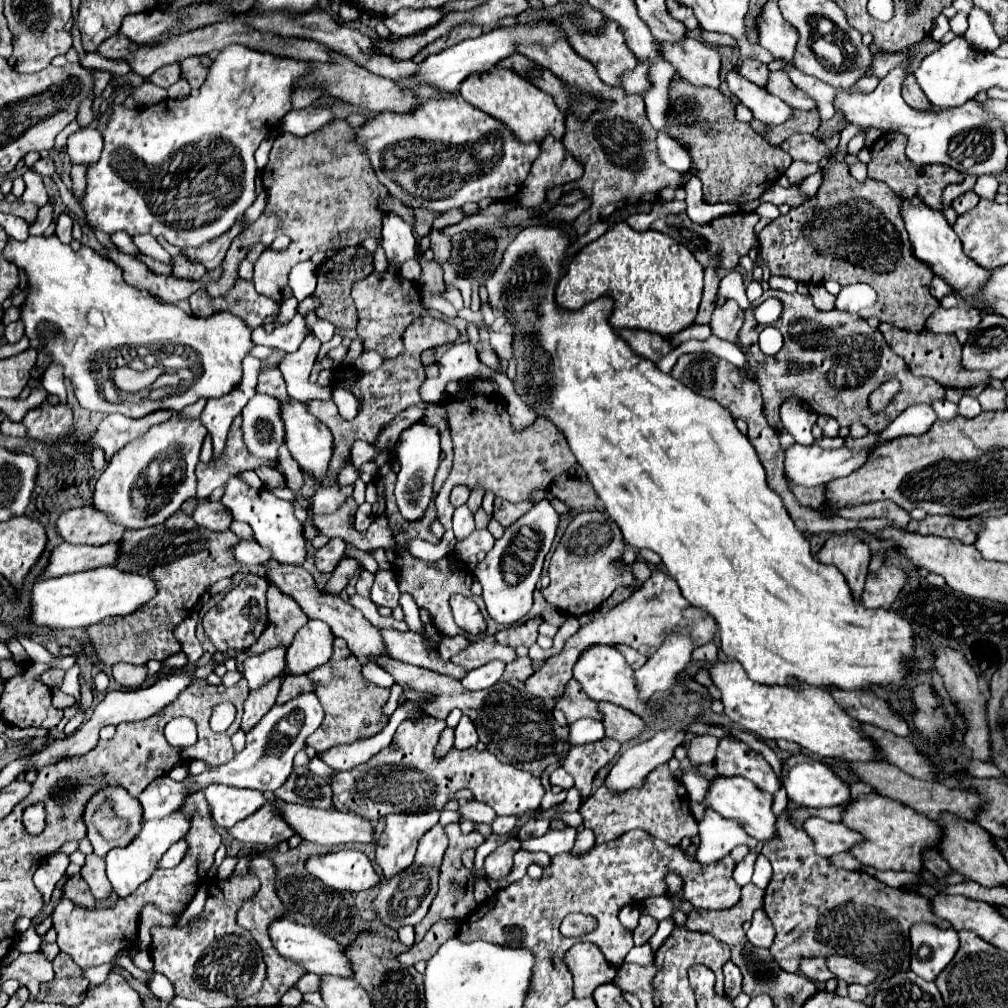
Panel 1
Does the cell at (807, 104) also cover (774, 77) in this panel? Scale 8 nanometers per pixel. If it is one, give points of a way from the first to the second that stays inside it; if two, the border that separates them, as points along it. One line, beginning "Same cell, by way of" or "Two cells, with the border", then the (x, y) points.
Same cell, by way of (788, 96)

